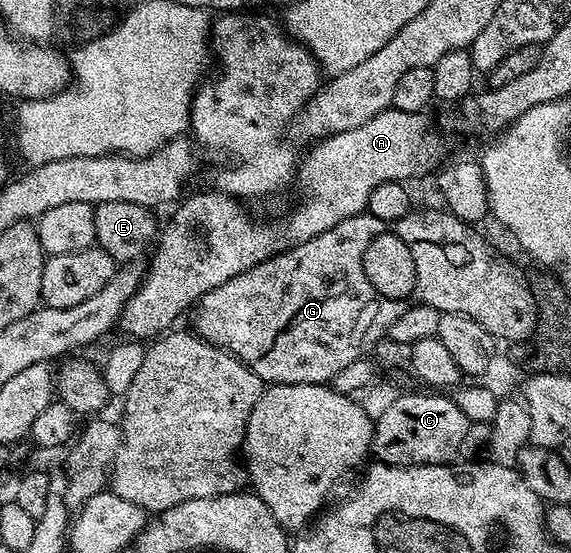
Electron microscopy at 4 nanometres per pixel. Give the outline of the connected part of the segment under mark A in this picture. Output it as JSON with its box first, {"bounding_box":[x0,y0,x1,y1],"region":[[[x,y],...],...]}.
{"bounding_box":[119,109,445,341],"region":[[[389,109],[366,121],[366,125],[358,125],[358,129],[350,129],[346,133],[330,135],[313,142],[309,146],[312,148],[309,149],[308,156],[305,159],[303,156],[298,163],[300,204],[289,215],[272,219],[269,223],[251,219],[244,212],[245,204],[239,198],[226,195],[219,189],[204,191],[201,195],[189,194],[174,209],[177,210],[166,227],[161,228],[153,250],[155,253],[145,270],[140,288],[130,297],[130,301],[124,306],[124,312],[120,314],[119,326],[124,327],[124,335],[133,340],[148,341],[165,334],[173,326],[171,323],[183,311],[191,312],[200,298],[210,293],[210,289],[218,289],[218,285],[230,281],[230,277],[238,277],[243,271],[257,267],[270,256],[280,255],[283,251],[318,237],[318,233],[326,233],[326,229],[334,229],[334,225],[350,217],[365,214],[370,193],[374,193],[378,185],[386,181],[399,183],[408,178],[431,176],[445,159],[444,143],[440,140],[439,133],[428,124],[428,117],[424,113],[402,113]]]}

